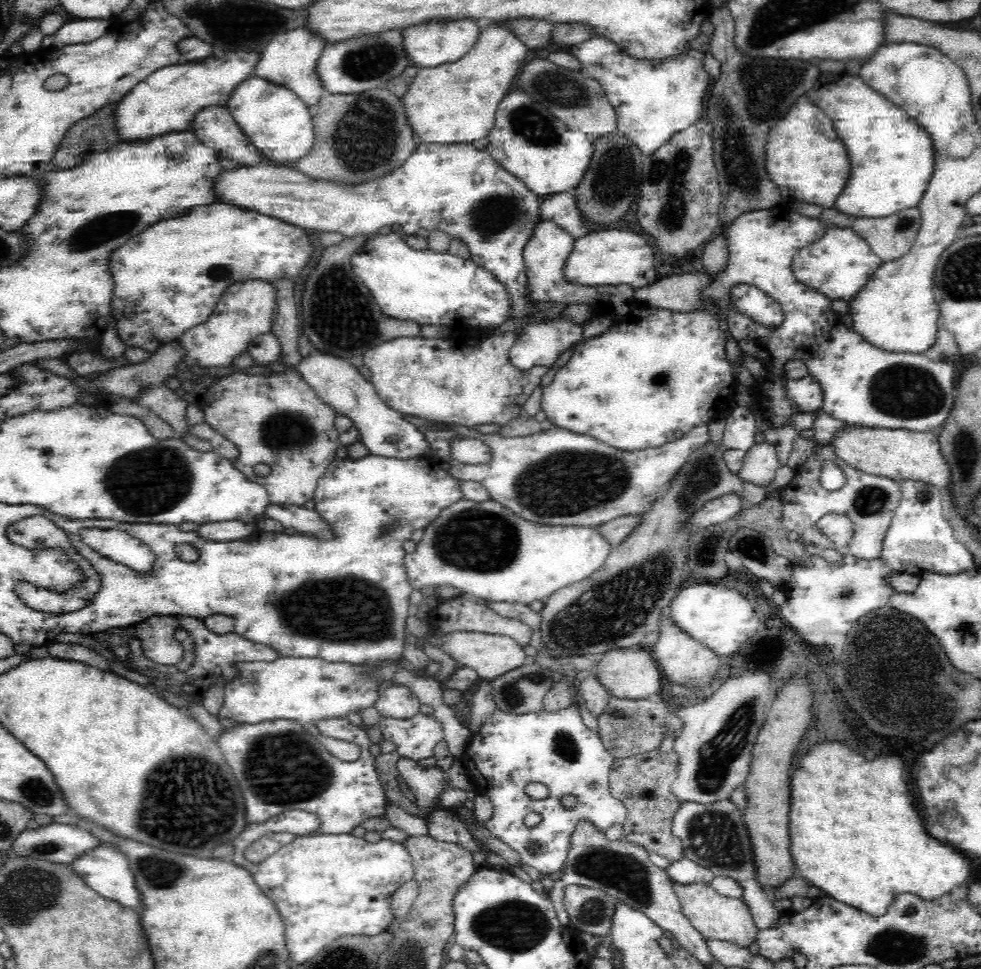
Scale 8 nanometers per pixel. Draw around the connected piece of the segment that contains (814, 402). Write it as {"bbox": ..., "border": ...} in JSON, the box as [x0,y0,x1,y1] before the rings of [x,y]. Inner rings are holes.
{"bbox":[784,375,822,412],"border":[[[810,375],[801,379],[786,378],[784,396],[786,396],[786,401],[790,403],[790,407],[805,412],[819,410],[820,406],[822,406],[822,391],[820,391],[818,383]]]}

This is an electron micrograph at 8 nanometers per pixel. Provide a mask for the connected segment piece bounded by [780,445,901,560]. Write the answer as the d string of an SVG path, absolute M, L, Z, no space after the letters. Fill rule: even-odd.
M824 445L817 457L811 456L805 464L796 467L795 470L796 476L792 482L782 489L782 527L790 532L796 532L800 540L828 547L830 540L819 530L819 520L830 513L846 515L854 523L855 528L848 544L851 555L864 560L880 559L883 538L887 528L890 528L892 517L901 500L899 482L886 476L866 474L843 464L842 460L837 460L834 455L833 446L828 445ZM826 460L842 467L845 474L844 488L836 492L827 492L820 484L820 472L823 461Z

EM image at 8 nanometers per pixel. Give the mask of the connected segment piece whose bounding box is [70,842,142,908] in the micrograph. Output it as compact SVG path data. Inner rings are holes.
M106 842L106 848L98 844L97 848L92 848L82 856L78 856L78 859L72 860L70 868L82 872L80 877L90 880L90 888L94 888L100 896L106 896L108 900L116 900L126 908L138 908L142 904L138 888L134 887L134 875L130 870L126 853L116 848L114 844Z

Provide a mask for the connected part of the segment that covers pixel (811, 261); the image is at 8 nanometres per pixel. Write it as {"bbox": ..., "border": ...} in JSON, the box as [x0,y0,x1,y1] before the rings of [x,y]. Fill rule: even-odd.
{"bbox":[791,227,883,300],"border":[[[835,227],[815,243],[800,249],[791,262],[791,271],[795,279],[814,291],[827,296],[830,300],[851,300],[866,280],[883,262],[876,253],[870,251],[866,240],[851,228]]]}

